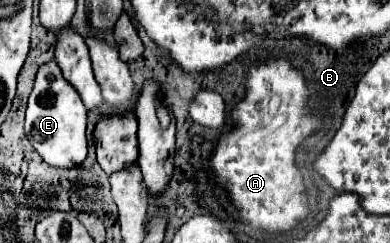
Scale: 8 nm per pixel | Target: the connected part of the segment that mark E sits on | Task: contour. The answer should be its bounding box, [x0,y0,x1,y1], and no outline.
[26,61,88,169]

